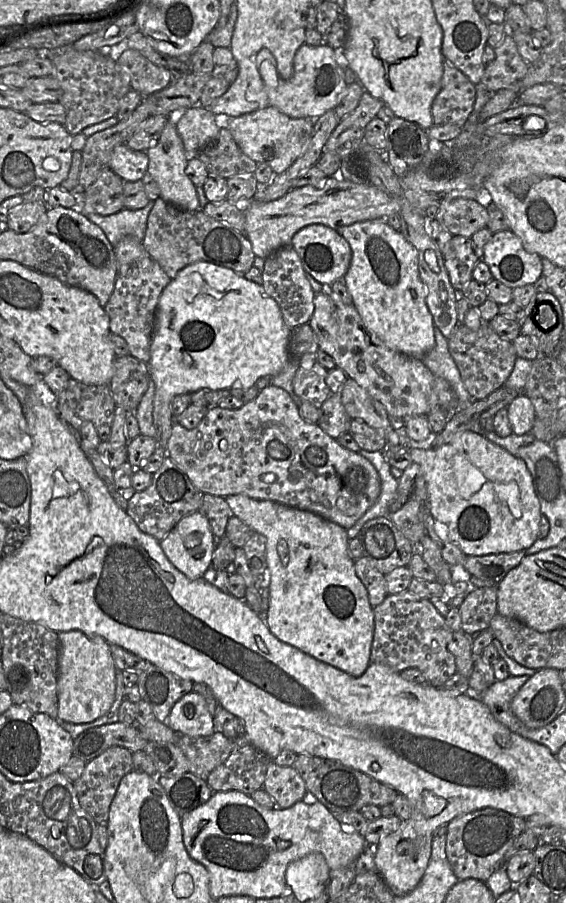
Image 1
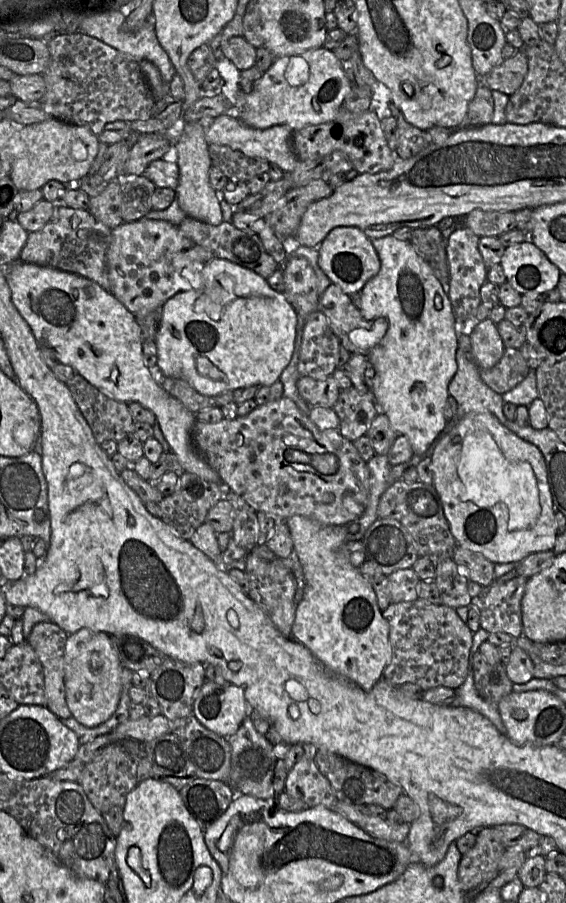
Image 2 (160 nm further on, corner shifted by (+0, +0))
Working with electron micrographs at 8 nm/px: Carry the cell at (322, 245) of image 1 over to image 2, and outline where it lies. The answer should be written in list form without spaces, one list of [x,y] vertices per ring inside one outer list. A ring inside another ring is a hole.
[[[357,227],[333,228],[317,247],[318,263],[331,283],[338,285],[349,296],[359,293],[380,270],[381,263],[371,239]]]

